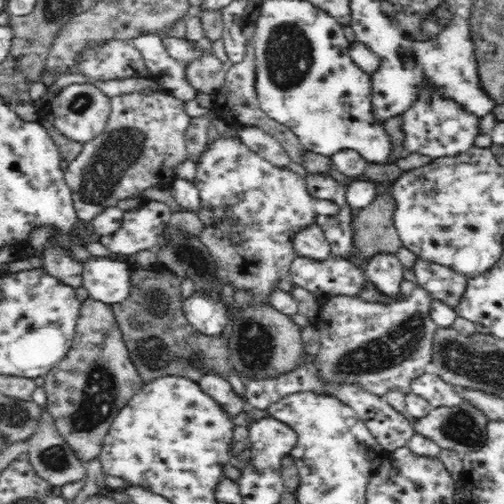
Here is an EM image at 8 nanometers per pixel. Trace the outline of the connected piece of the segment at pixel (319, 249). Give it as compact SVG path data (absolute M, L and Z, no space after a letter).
M314 223L292 235L293 248L298 257L312 259L328 259L331 256L331 248L325 234Z

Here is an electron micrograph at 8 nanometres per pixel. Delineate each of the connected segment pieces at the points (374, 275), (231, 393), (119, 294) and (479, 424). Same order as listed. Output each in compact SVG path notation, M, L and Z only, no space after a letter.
M378 253L368 258L364 265L366 277L370 278L378 291L388 296L400 294L404 267L396 255Z
M210 371L202 376L198 385L218 405L228 410L228 414L231 414L232 418L243 411L242 406L244 406L246 400L232 389L232 385L228 382L227 377Z
M91 256L82 266L82 286L93 299L109 305L119 304L130 296L131 267L128 261Z
M465 401L456 406L433 407L430 414L419 418L414 422L414 434L420 434L432 439L436 444L446 450L459 452L460 454L476 452L485 441L485 431L489 418L480 411L472 402Z

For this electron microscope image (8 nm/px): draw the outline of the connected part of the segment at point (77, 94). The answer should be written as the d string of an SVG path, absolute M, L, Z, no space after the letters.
M72 84L50 102L45 125L58 129L70 141L84 144L95 140L106 130L110 116L111 105L108 96L92 84Z

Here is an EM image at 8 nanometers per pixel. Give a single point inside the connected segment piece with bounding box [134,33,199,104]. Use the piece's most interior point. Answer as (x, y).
(171, 74)

